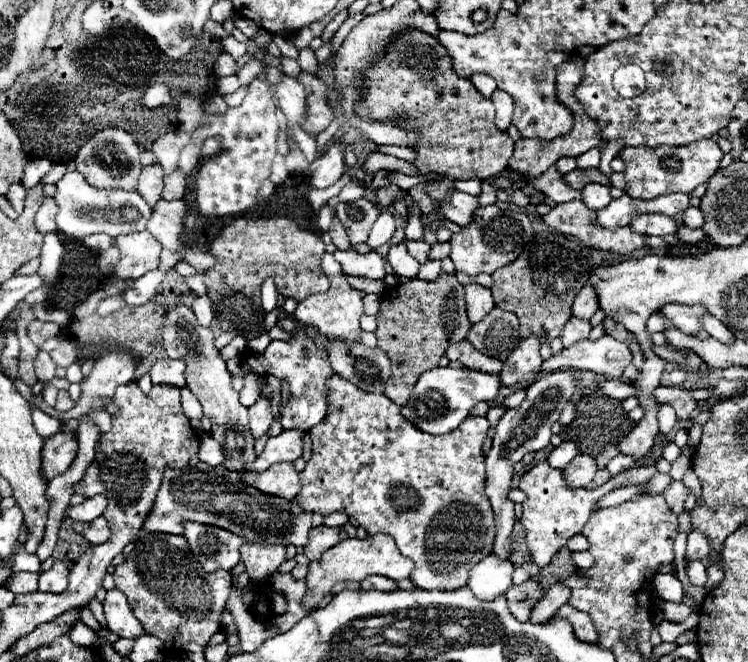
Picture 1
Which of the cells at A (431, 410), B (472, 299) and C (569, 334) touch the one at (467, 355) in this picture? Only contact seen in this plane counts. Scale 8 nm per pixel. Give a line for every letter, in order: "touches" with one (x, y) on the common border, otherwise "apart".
A: touches (480, 370)
B: apart
C: apart

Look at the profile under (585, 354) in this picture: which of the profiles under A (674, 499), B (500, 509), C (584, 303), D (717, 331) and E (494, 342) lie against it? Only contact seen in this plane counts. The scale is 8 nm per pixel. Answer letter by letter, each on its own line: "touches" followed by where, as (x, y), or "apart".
A: apart
B: touches (559, 369)
C: apart
D: apart
E: apart

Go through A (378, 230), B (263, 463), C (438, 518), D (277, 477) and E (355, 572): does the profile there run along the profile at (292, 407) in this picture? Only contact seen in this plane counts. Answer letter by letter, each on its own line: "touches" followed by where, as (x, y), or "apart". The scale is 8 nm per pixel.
A: apart
B: touches (295, 428)
C: touches (326, 404)
D: apart
E: apart

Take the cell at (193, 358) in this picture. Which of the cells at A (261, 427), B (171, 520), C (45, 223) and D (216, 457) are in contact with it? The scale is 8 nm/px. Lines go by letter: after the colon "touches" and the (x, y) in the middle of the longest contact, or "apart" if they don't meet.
A: touches (248, 424)
B: touches (229, 469)
C: apart
D: touches (221, 447)

